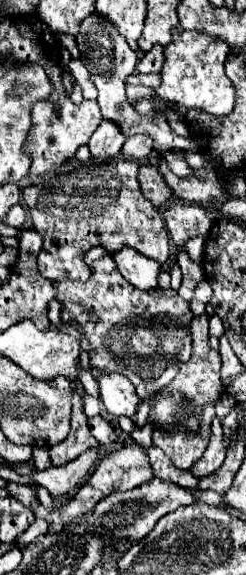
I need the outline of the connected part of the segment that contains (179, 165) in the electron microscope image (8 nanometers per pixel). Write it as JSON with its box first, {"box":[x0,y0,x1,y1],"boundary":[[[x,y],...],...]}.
{"box":[164,151,190,177],"boundary":[[[168,151],[168,153],[164,153],[164,157],[168,159],[170,169],[172,169],[178,177],[188,177],[188,175],[190,175],[190,167],[186,165],[186,161],[184,161],[184,157],[182,157],[180,153]]]}

